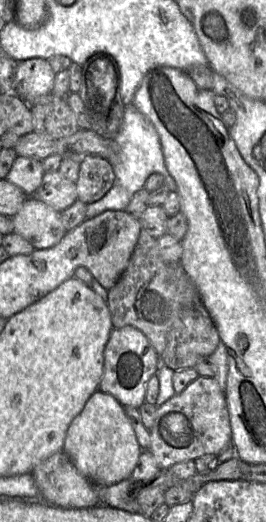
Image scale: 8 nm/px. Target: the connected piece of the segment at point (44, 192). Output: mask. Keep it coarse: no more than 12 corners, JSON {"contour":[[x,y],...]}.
{"contour":[[45,173],[33,197],[57,211],[77,200],[76,185]]}

